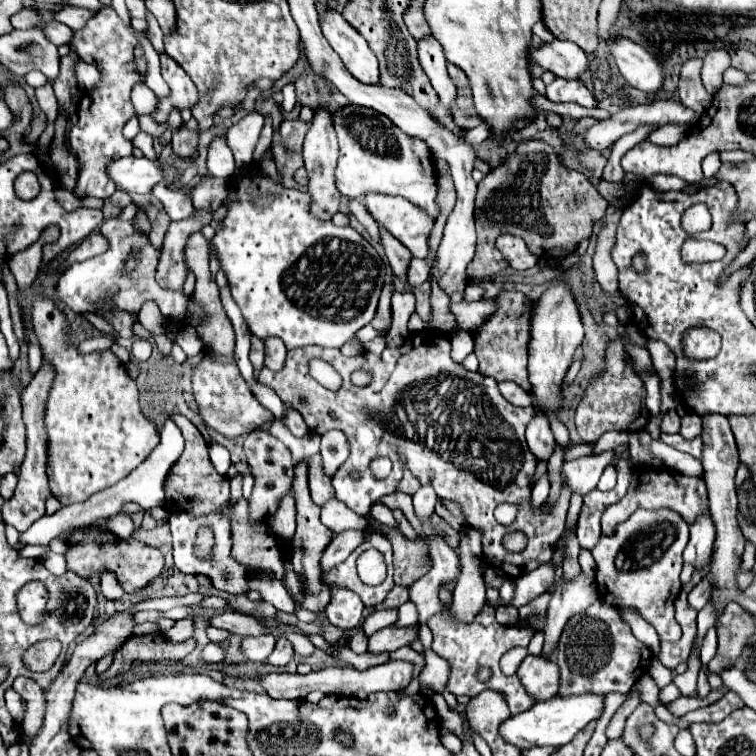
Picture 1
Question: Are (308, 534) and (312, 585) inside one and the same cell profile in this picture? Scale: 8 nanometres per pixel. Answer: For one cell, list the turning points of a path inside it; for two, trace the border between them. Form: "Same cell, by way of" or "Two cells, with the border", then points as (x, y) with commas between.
Same cell, by way of (313, 559)

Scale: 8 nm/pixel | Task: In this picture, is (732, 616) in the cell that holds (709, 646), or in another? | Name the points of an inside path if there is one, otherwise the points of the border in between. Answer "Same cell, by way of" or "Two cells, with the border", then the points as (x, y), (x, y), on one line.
Two cells, with the border (705, 668), (709, 664), (709, 661), (713, 659), (717, 652), (718, 637), (715, 627)

